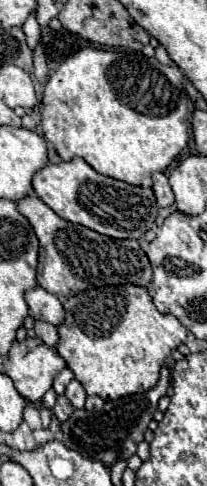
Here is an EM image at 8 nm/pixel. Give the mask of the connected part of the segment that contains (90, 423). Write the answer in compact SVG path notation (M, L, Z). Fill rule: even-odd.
M169 366L161 368L161 376L155 388L143 392L141 396L127 396L119 400L105 402L103 410L99 412L87 412L87 410L75 410L67 422L61 424L63 428L63 444L69 444L69 448L81 452L81 456L105 460L105 464L113 464L117 458L129 458L137 452L137 444L143 440L143 434L153 420L153 414L157 410L159 398L167 394L169 388Z

